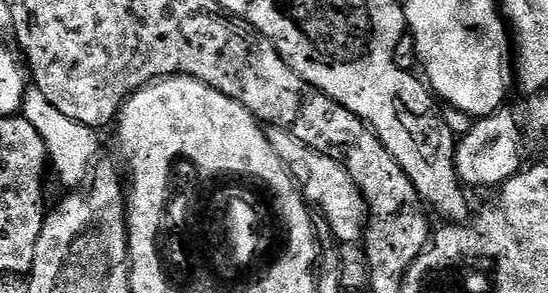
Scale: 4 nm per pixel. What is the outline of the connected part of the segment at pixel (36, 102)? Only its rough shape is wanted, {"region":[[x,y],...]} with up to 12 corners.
{"region":[[34,86],[21,115],[41,134],[53,176],[78,189],[100,133],[61,114]]}

